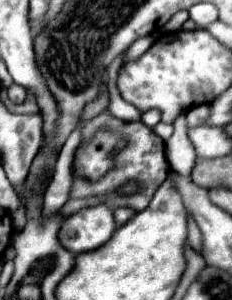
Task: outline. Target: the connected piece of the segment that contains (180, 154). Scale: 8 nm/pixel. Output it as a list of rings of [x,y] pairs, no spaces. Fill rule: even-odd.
[[[186,114],[180,115],[175,120],[175,133],[167,141],[167,161],[173,171],[177,171],[183,177],[191,177],[193,165],[197,161],[195,149],[187,137]]]

